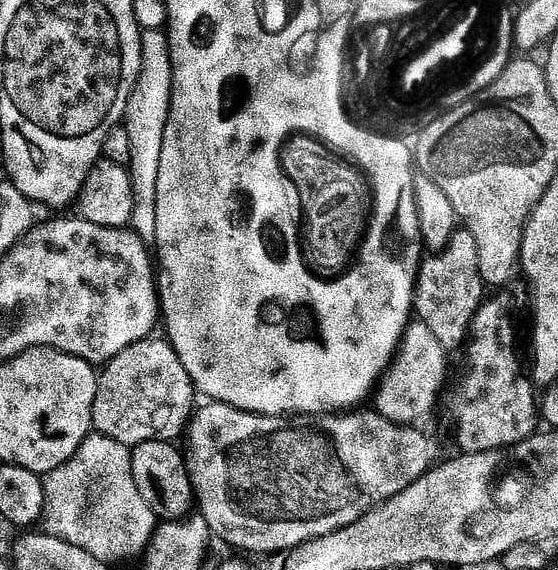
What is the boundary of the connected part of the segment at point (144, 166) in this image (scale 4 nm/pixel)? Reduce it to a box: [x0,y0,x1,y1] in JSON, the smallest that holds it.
[123,30,173,245]

